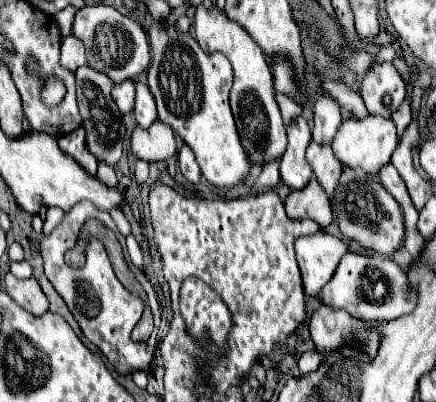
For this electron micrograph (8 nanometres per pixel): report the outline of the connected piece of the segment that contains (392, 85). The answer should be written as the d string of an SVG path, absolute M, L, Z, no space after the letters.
M392 63L374 65L360 83L360 95L368 113L388 117L406 97L406 83Z

